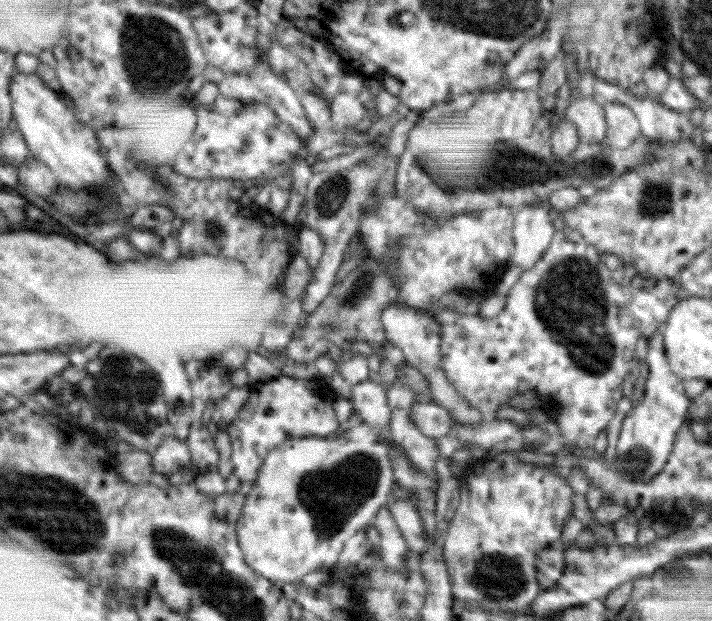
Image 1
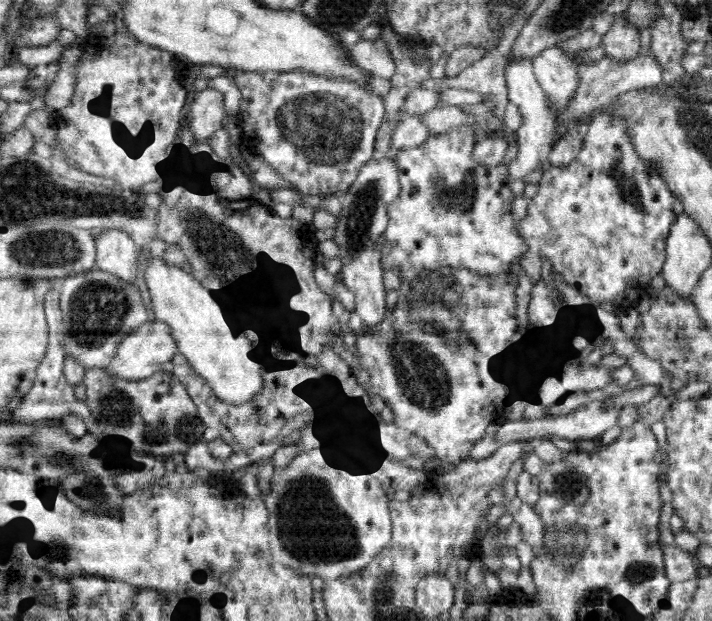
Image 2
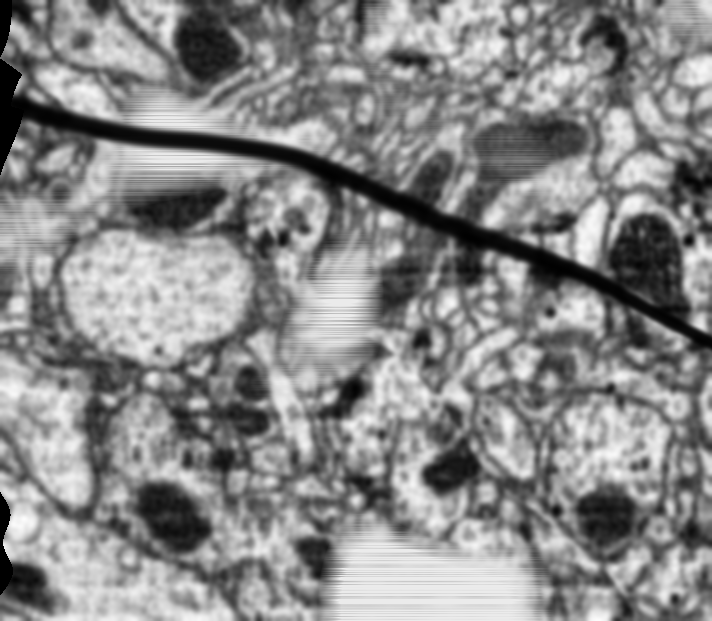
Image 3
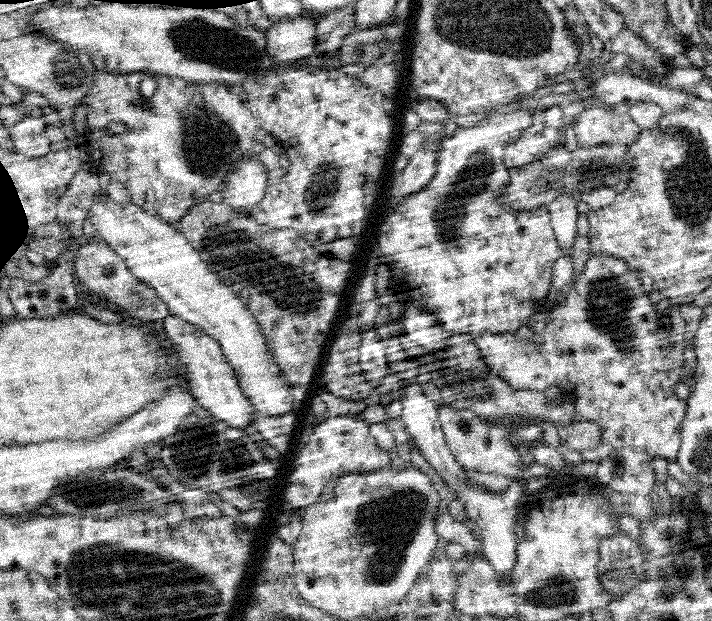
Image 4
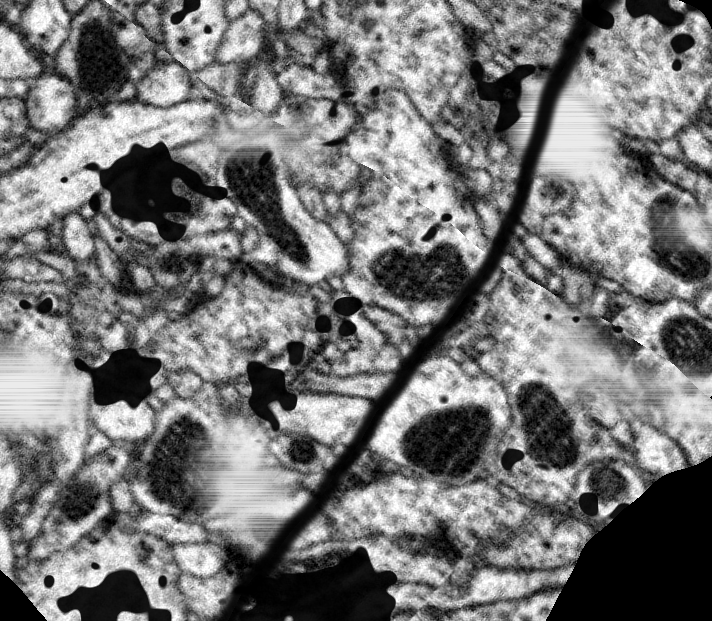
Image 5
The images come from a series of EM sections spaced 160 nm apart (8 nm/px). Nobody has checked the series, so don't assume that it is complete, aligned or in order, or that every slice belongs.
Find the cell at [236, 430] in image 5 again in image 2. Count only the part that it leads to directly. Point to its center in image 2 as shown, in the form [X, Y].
[140, 355]

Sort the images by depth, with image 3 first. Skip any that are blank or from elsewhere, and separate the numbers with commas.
3, 1, 4, 2, 5

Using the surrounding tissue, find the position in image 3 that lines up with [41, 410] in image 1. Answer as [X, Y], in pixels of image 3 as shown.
[150, 412]

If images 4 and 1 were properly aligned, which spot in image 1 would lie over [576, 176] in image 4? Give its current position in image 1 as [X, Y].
[546, 170]

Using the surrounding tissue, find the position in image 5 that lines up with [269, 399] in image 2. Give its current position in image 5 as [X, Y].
[358, 407]

